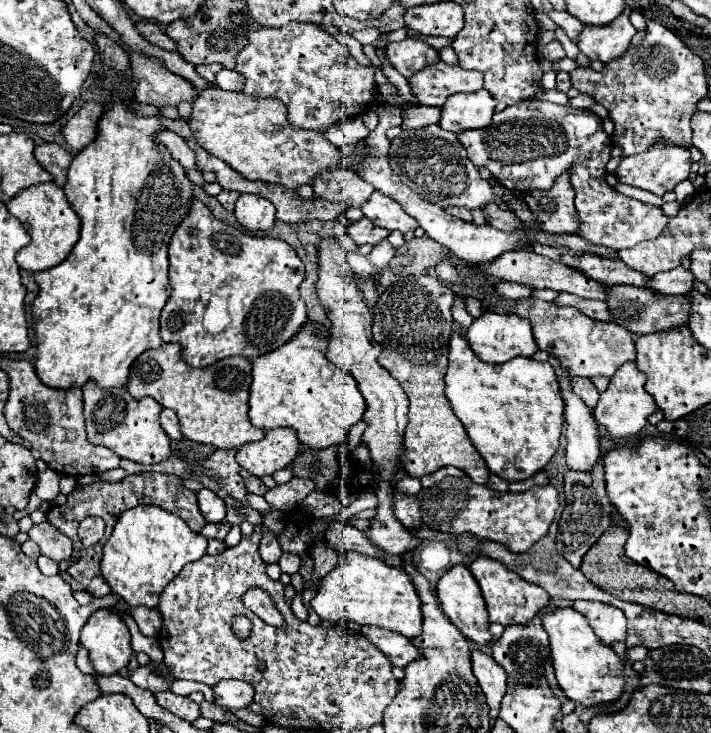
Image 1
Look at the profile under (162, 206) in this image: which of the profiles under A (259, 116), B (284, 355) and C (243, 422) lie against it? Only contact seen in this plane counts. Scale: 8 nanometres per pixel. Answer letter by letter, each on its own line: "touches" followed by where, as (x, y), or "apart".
A: apart
B: apart
C: touches (137, 358)

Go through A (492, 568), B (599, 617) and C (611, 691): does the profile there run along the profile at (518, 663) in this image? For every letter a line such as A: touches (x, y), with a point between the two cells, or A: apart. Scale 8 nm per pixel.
A: touches (526, 624)
B: apart
C: touches (547, 635)

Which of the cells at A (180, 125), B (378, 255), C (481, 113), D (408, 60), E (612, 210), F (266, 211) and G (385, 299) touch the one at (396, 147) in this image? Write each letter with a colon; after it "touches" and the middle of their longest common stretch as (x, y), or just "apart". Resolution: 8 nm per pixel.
A: apart
B: apart
C: touches (446, 130)
D: apart
E: touches (466, 152)
F: apart
G: apart

